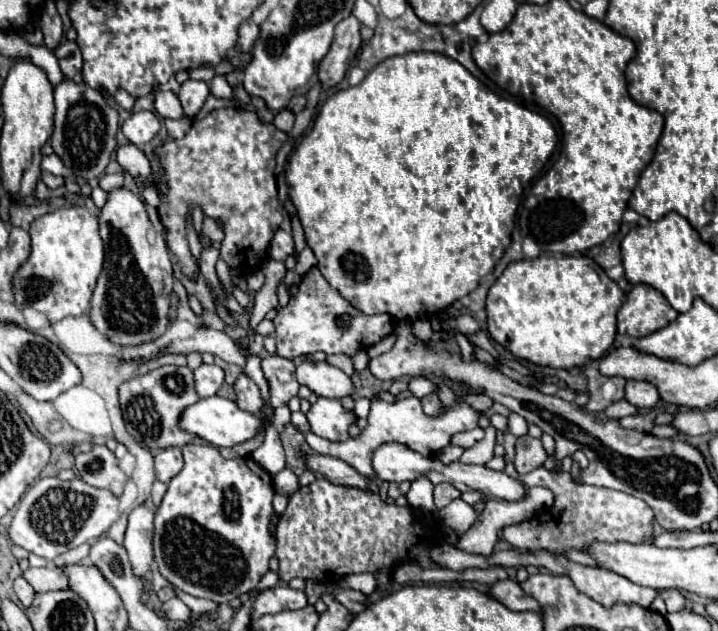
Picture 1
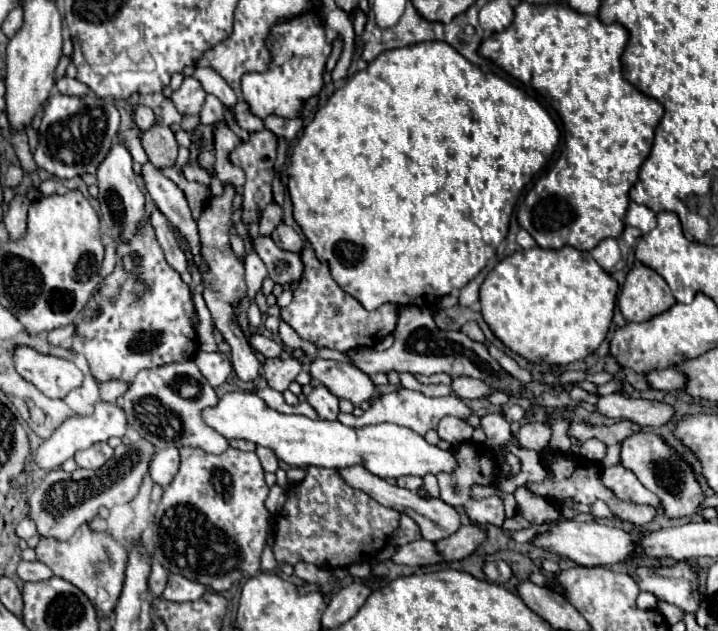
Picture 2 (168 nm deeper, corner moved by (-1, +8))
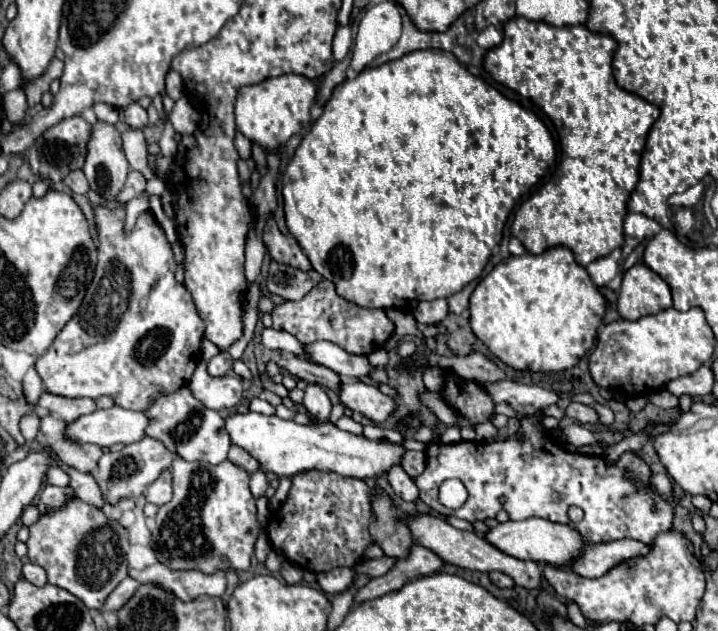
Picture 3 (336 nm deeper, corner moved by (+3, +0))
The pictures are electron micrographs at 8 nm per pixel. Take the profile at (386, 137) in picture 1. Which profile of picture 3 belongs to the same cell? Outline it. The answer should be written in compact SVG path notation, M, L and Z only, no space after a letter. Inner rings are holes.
M416 50L378 68L366 68L356 78L348 78L334 88L330 100L324 104L322 116L302 138L294 158L288 162L282 176L286 226L290 220L290 234L308 256L312 268L326 280L334 282L336 292L342 298L348 298L362 308L398 308L402 312L414 312L418 302L448 298L482 274L492 248L496 246L496 242L500 242L502 228L514 206L524 198L526 192L534 192L536 185L538 189L538 182L544 176L545 184L551 180L550 168L552 166L555 171L558 153L556 136L558 132L550 119L528 112L518 102L502 96L482 78L472 76L452 52Z

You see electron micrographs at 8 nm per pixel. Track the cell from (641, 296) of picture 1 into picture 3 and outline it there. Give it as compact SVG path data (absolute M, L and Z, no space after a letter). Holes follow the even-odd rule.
M638 262L624 272L622 288L618 292L618 312L622 318L638 320L670 306L672 296L668 284L644 262Z

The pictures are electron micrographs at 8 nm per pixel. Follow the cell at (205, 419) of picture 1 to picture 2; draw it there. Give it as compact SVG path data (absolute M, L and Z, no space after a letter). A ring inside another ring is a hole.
M226 392L216 406L204 408L204 422L220 432L224 438L242 438L258 446L272 448L288 466L324 466L344 468L362 464L366 470L380 478L420 476L426 474L452 474L458 466L452 450L442 450L428 444L420 434L406 426L376 424L364 428L348 428L338 420L310 420L306 416L286 416L266 406L266 402L250 392Z

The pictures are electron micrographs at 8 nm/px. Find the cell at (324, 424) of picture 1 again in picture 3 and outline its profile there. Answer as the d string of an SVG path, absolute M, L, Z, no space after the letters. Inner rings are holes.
M308 384L306 390L304 390L304 400L302 400L302 406L308 410L308 414L318 420L318 422L326 422L328 416L330 416L330 410L332 410L332 404L330 404L330 398L326 396L326 392L316 386L316 384Z

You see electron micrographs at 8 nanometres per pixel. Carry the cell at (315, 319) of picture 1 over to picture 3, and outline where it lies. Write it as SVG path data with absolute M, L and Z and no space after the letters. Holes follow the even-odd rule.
M328 280L318 282L298 302L286 300L284 304L274 306L272 318L274 318L274 326L272 326L274 330L286 330L302 344L312 344L316 340L330 340L350 354L364 354L364 356L382 348L394 332L394 324L388 320L384 310L360 308L354 302L344 300L342 296L336 294L334 284Z

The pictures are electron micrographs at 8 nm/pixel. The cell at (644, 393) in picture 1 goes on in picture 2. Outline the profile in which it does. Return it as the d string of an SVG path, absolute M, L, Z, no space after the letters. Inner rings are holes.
M664 368L664 370L650 370L644 374L646 382L650 388L654 390L662 390L662 392L676 392L680 388L684 388L684 376L672 368Z

